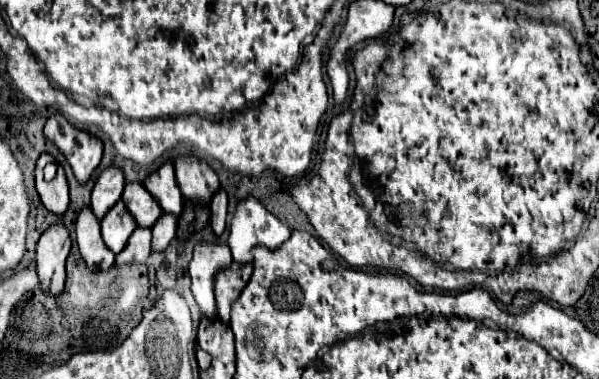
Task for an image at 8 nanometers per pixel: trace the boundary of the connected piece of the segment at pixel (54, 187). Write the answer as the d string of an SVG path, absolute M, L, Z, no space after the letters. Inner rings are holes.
M41 154L41 158L37 160L37 168L35 168L35 180L37 180L37 192L41 196L43 206L55 214L55 216L63 216L69 208L69 188L67 188L67 180L65 180L65 172L59 166L55 180L45 182L43 178L43 168L53 162L53 158L49 154Z

